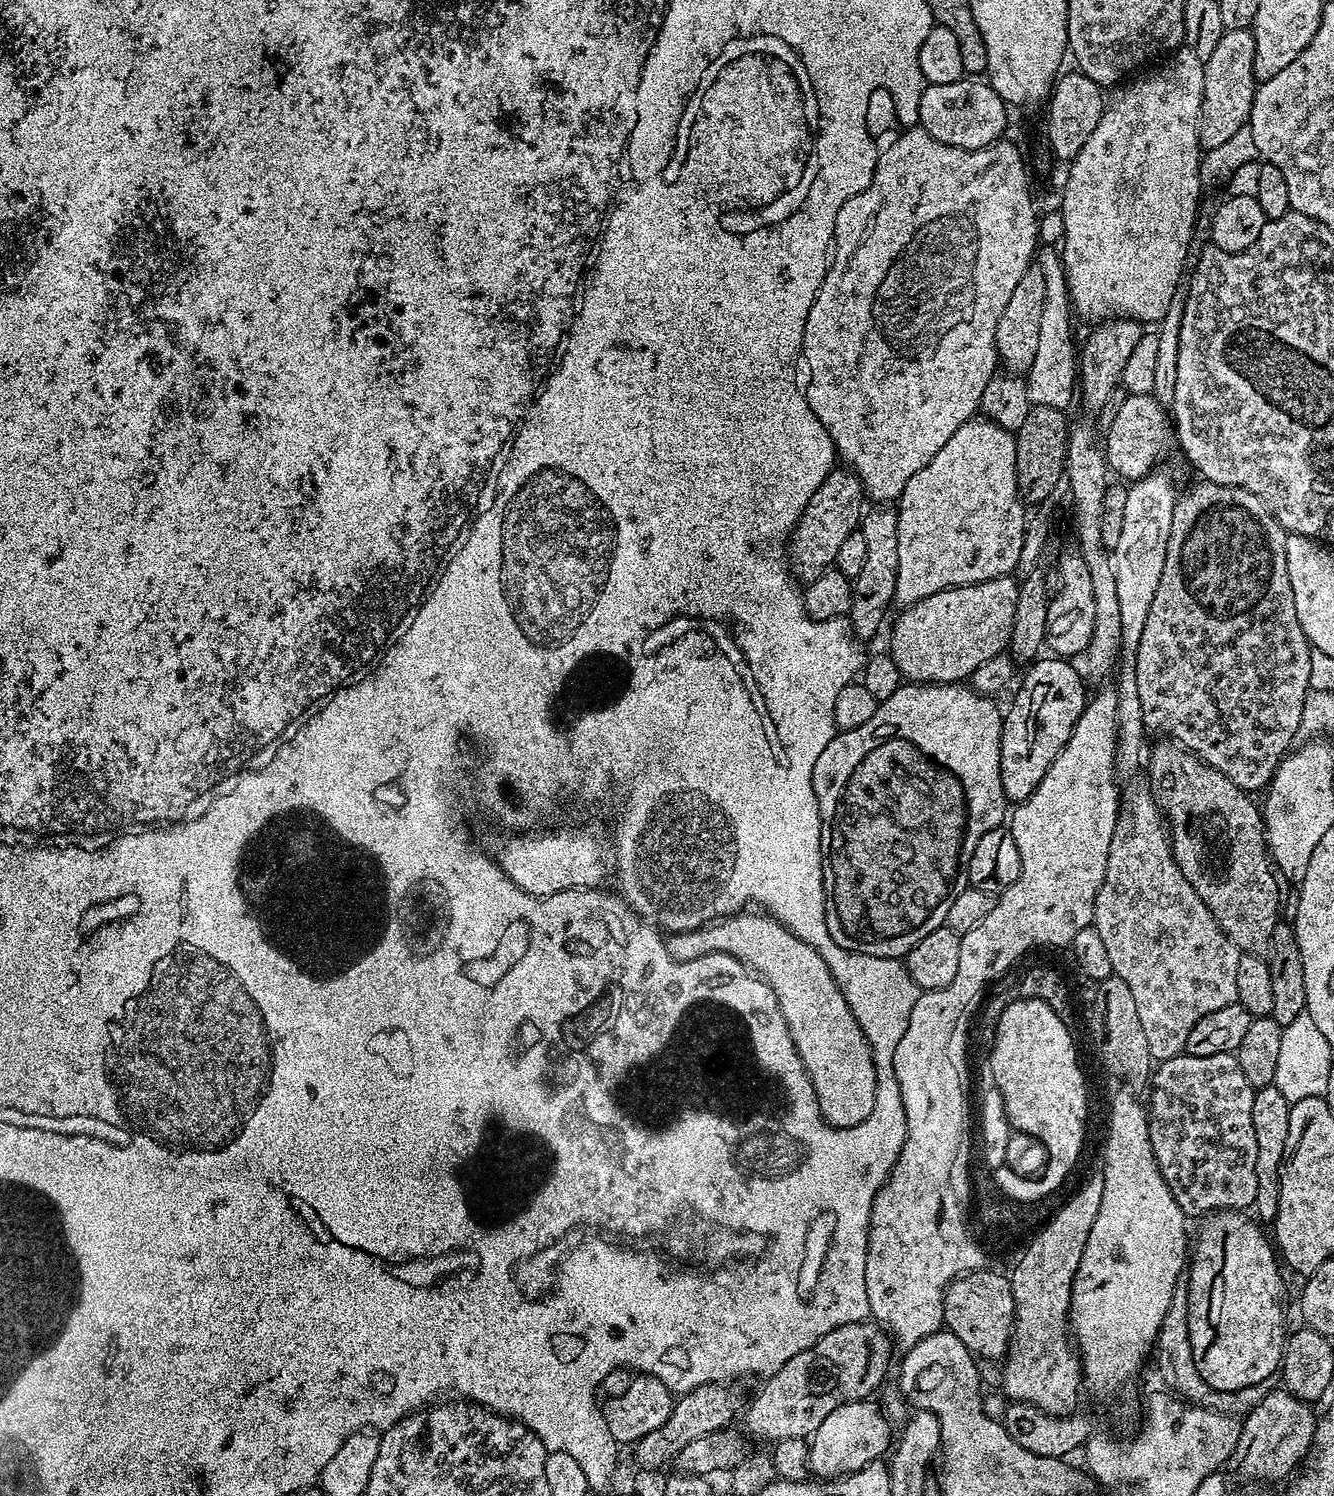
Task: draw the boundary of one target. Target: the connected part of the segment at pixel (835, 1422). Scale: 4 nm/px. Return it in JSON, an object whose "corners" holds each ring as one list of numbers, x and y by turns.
{"corners":[[871,1399,846,1402,846,1406,838,1406,838,1410,833,1410,824,1419,822,1426,812,1432,807,1445,808,1470,813,1477,834,1480,838,1476,848,1476,862,1470,870,1462,881,1459,885,1455,883,1452,889,1451,894,1440,893,1425,882,1411,881,1405,879,1408,872,1403]]}

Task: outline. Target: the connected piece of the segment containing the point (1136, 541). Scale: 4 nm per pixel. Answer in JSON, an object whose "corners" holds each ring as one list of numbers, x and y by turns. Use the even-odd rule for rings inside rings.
{"corners":[[1160,471,1149,472,1147,476,1135,481,1128,488,1122,535,1118,538,1118,546,1112,552,1112,565,1118,582,1118,615,1122,618,1118,661,1120,677,1114,681,1118,698,1116,771,1120,774,1134,771,1139,764,1141,767,1142,753,1145,751,1146,729,1142,718,1142,702,1138,700,1138,678,1136,677,1138,642,1146,626,1146,614,1150,614,1150,602,1154,602,1158,582,1162,582,1162,566,1166,566,1166,546,1170,542,1170,530,1178,499,1178,491,1176,492,1175,486,1172,485,1171,478]]}

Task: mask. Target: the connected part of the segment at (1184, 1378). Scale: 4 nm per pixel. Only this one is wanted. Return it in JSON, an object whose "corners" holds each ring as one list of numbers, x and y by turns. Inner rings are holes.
{"corners":[[1186,1272,1180,1275,1178,1281,1175,1282,1170,1307,1163,1318,1163,1324,1154,1345,1154,1364,1155,1360,1158,1366,1158,1374,1163,1382,1161,1385,1173,1395,1177,1395,1191,1404,1196,1404,1200,1408,1212,1409,1215,1412,1237,1418,1247,1416,1254,1406,1258,1406,1262,1399,1266,1398,1268,1393,1279,1387,1281,1381,1279,1371,1277,1371,1254,1386,1242,1387,1240,1390,1222,1391,1215,1390,1202,1378,1201,1374,1198,1373,1197,1366,1194,1365,1193,1351,1190,1347,1189,1276]]}

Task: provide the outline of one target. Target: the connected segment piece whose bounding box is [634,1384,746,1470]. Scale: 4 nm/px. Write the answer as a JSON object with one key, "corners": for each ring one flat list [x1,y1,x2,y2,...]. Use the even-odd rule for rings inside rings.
{"corners":[[703,1384,694,1390,683,1393,673,1403,670,1418,646,1438,637,1440,634,1445,636,1451,636,1468,658,1468,667,1469,675,1461,678,1450,682,1450,690,1442,695,1442,697,1438,706,1438,706,1434,714,1434,727,1429,732,1419,741,1415,745,1407,745,1397,740,1397,735,1392,735,1387,724,1384]]}

